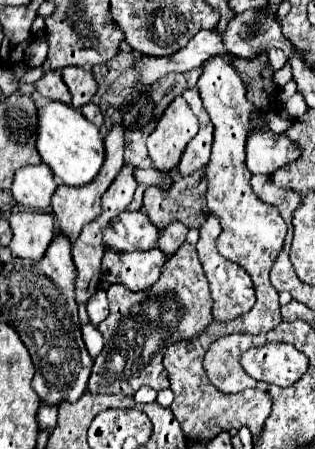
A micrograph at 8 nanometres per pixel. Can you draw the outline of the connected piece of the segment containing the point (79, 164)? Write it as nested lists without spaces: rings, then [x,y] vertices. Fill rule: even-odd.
[[[48,101],[38,105],[38,139],[36,149],[42,161],[52,169],[54,177],[64,185],[86,185],[90,183],[102,167],[104,159],[104,143],[100,131],[82,115],[80,109]]]

